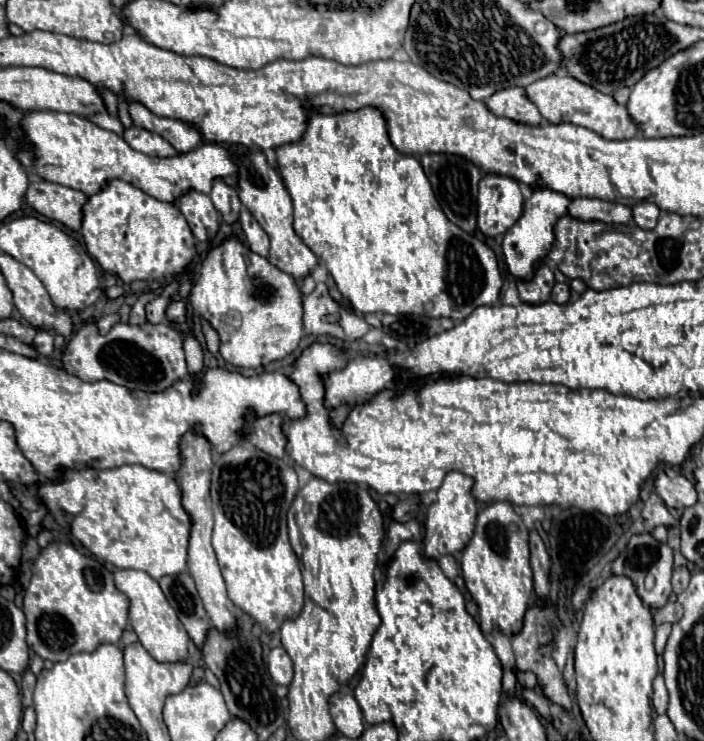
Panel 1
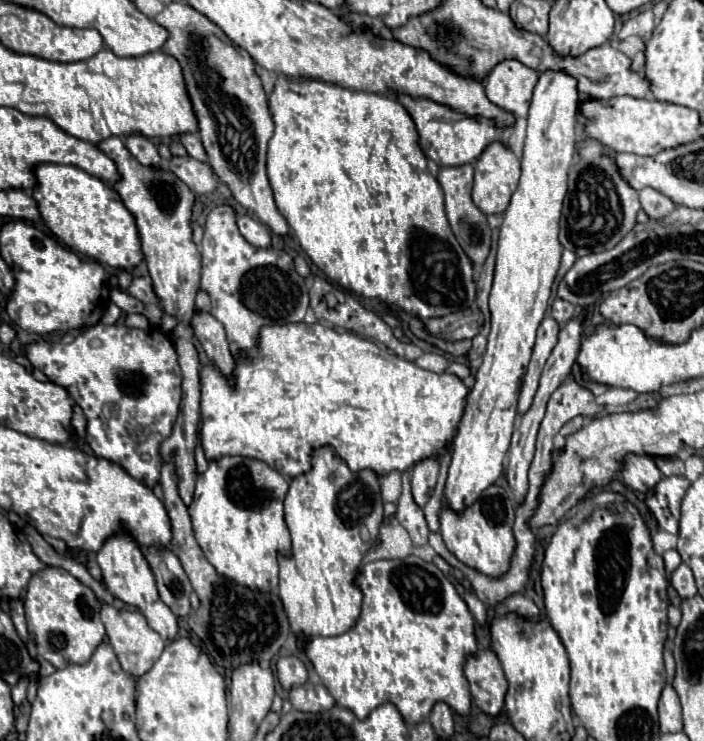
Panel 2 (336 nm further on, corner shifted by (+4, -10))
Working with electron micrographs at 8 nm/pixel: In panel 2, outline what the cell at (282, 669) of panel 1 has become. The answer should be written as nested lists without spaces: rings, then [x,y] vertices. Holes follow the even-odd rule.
[[[282,656],[276,664],[276,674],[278,674],[282,688],[300,686],[308,680],[308,670],[306,670],[304,662],[296,656]]]

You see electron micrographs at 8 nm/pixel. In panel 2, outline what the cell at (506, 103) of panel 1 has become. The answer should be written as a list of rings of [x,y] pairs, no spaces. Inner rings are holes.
[[[502,60],[484,78],[486,96],[490,102],[512,112],[516,118],[526,118],[536,78],[538,72],[522,62]]]

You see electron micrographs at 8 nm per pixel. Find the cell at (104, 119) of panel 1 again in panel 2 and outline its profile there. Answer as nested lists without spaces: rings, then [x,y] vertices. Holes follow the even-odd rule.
[[[130,134],[124,140],[126,148],[132,152],[132,156],[144,164],[144,166],[154,166],[154,168],[162,168],[162,158],[156,150],[156,146],[142,134]]]

